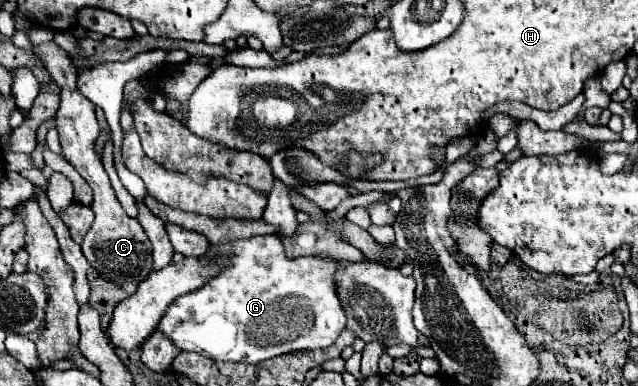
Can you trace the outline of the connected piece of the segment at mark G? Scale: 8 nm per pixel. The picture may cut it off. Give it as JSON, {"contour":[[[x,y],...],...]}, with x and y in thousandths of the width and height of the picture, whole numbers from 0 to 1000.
{"contour":[[[408,609],[348,630],[345,655],[364,661],[361,681],[317,749],[279,769],[248,837],[248,858],[266,873],[285,909],[304,909],[335,935],[408,940],[442,915],[514,899],[542,847],[542,816],[524,754],[524,671],[464,666],[451,671],[436,609]]]}

